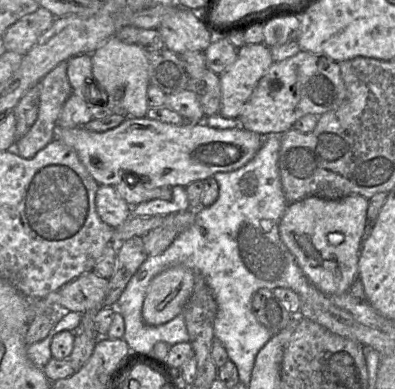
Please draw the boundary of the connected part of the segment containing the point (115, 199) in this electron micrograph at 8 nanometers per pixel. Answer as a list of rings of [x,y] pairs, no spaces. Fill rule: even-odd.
[[[99,186],[96,193],[96,209],[101,220],[112,228],[117,228],[132,216],[132,207],[112,186]]]

